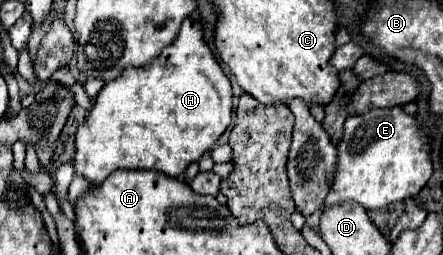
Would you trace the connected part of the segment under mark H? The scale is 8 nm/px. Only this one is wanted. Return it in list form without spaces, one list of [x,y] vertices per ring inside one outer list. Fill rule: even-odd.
[[[185,18],[181,28],[179,28],[179,34],[177,38],[173,40],[173,44],[169,44],[157,58],[153,58],[151,62],[143,64],[143,66],[127,66],[123,70],[123,74],[119,74],[115,80],[107,82],[103,86],[103,90],[97,94],[97,100],[91,108],[91,112],[87,114],[87,120],[79,126],[77,130],[77,138],[75,138],[75,146],[79,148],[79,152],[75,152],[75,174],[79,176],[85,176],[89,182],[103,182],[103,178],[107,178],[111,172],[115,170],[155,170],[155,172],[161,172],[165,176],[171,176],[171,178],[179,178],[187,166],[191,162],[197,162],[217,140],[219,136],[229,128],[231,124],[231,112],[233,112],[233,92],[231,92],[231,82],[229,78],[223,74],[219,62],[215,60],[211,48],[205,44],[203,40],[203,24],[193,20],[193,18]]]

